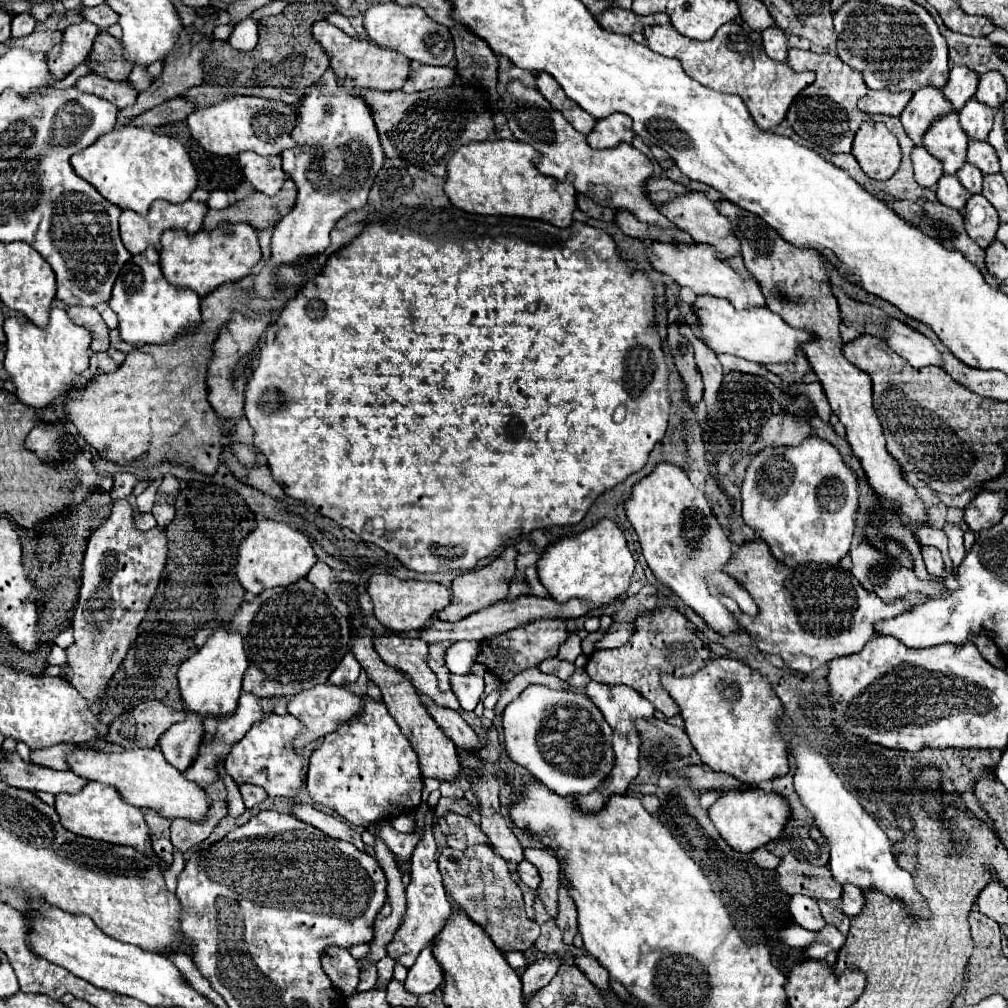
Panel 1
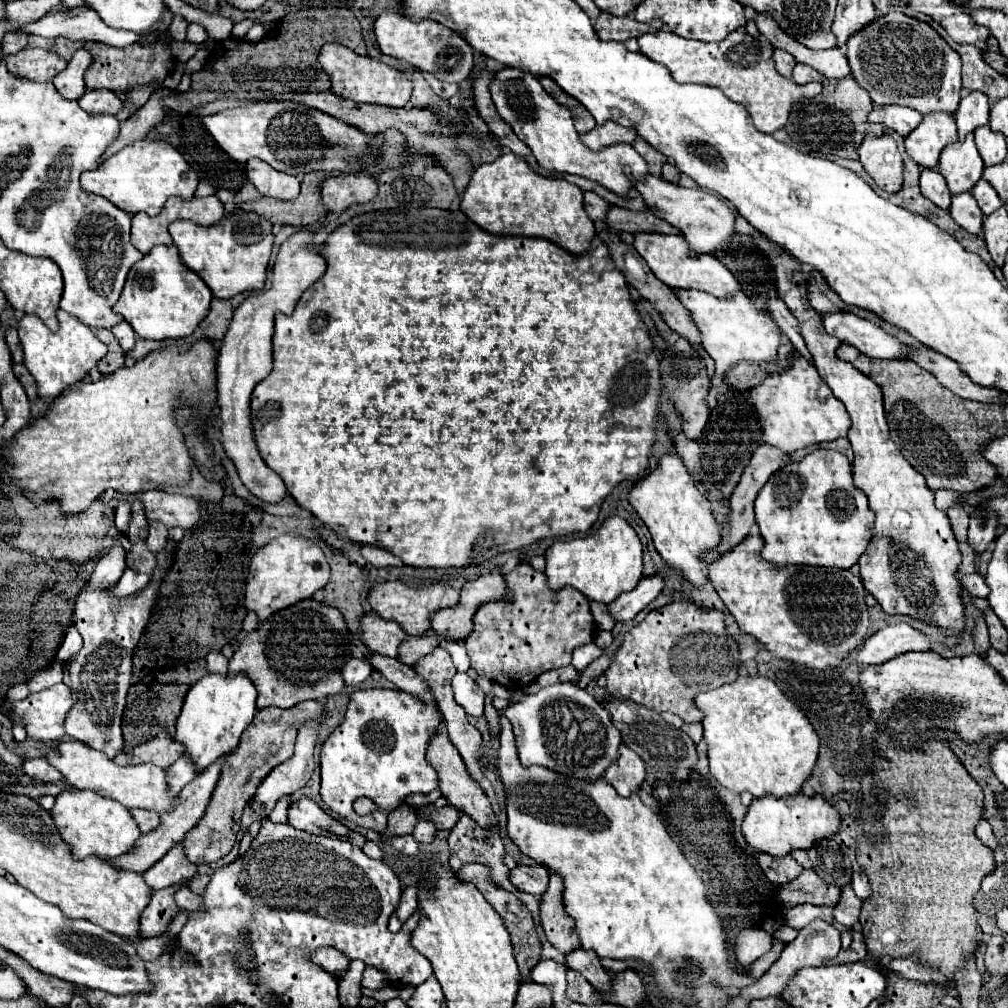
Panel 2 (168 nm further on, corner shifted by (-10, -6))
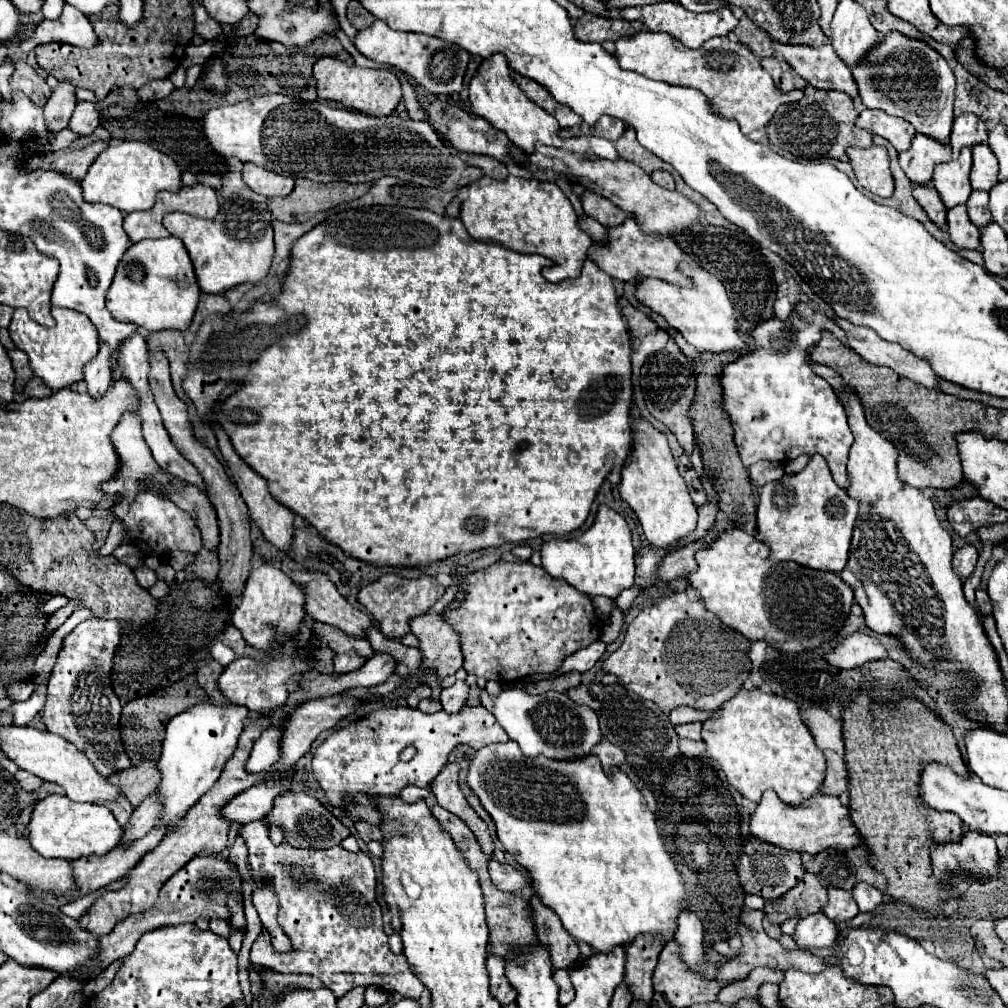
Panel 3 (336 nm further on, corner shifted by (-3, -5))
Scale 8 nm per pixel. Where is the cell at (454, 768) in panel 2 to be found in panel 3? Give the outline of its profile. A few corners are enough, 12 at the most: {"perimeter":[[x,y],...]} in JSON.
{"perimeter":[[450,762],[430,784],[436,802],[474,832],[484,854],[494,842],[488,826],[468,806]]}

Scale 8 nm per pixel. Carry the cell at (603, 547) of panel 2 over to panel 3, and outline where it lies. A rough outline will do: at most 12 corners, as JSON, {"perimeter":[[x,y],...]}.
{"perimeter":[[606,504],[576,538],[542,546],[542,568],[590,596],[632,588],[626,520]]}

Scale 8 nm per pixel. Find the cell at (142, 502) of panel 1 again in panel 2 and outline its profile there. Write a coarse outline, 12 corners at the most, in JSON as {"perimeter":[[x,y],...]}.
{"perimeter":[[149,521],[149,549],[157,553],[167,543],[167,527]]}

